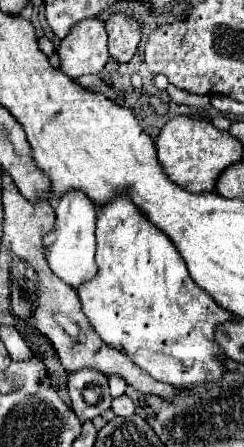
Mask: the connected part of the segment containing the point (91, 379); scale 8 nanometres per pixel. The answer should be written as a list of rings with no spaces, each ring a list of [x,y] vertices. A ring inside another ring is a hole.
[[[78,370],[68,376],[68,394],[70,408],[74,414],[84,420],[92,420],[110,408],[112,396],[108,390],[108,378],[94,370]]]

